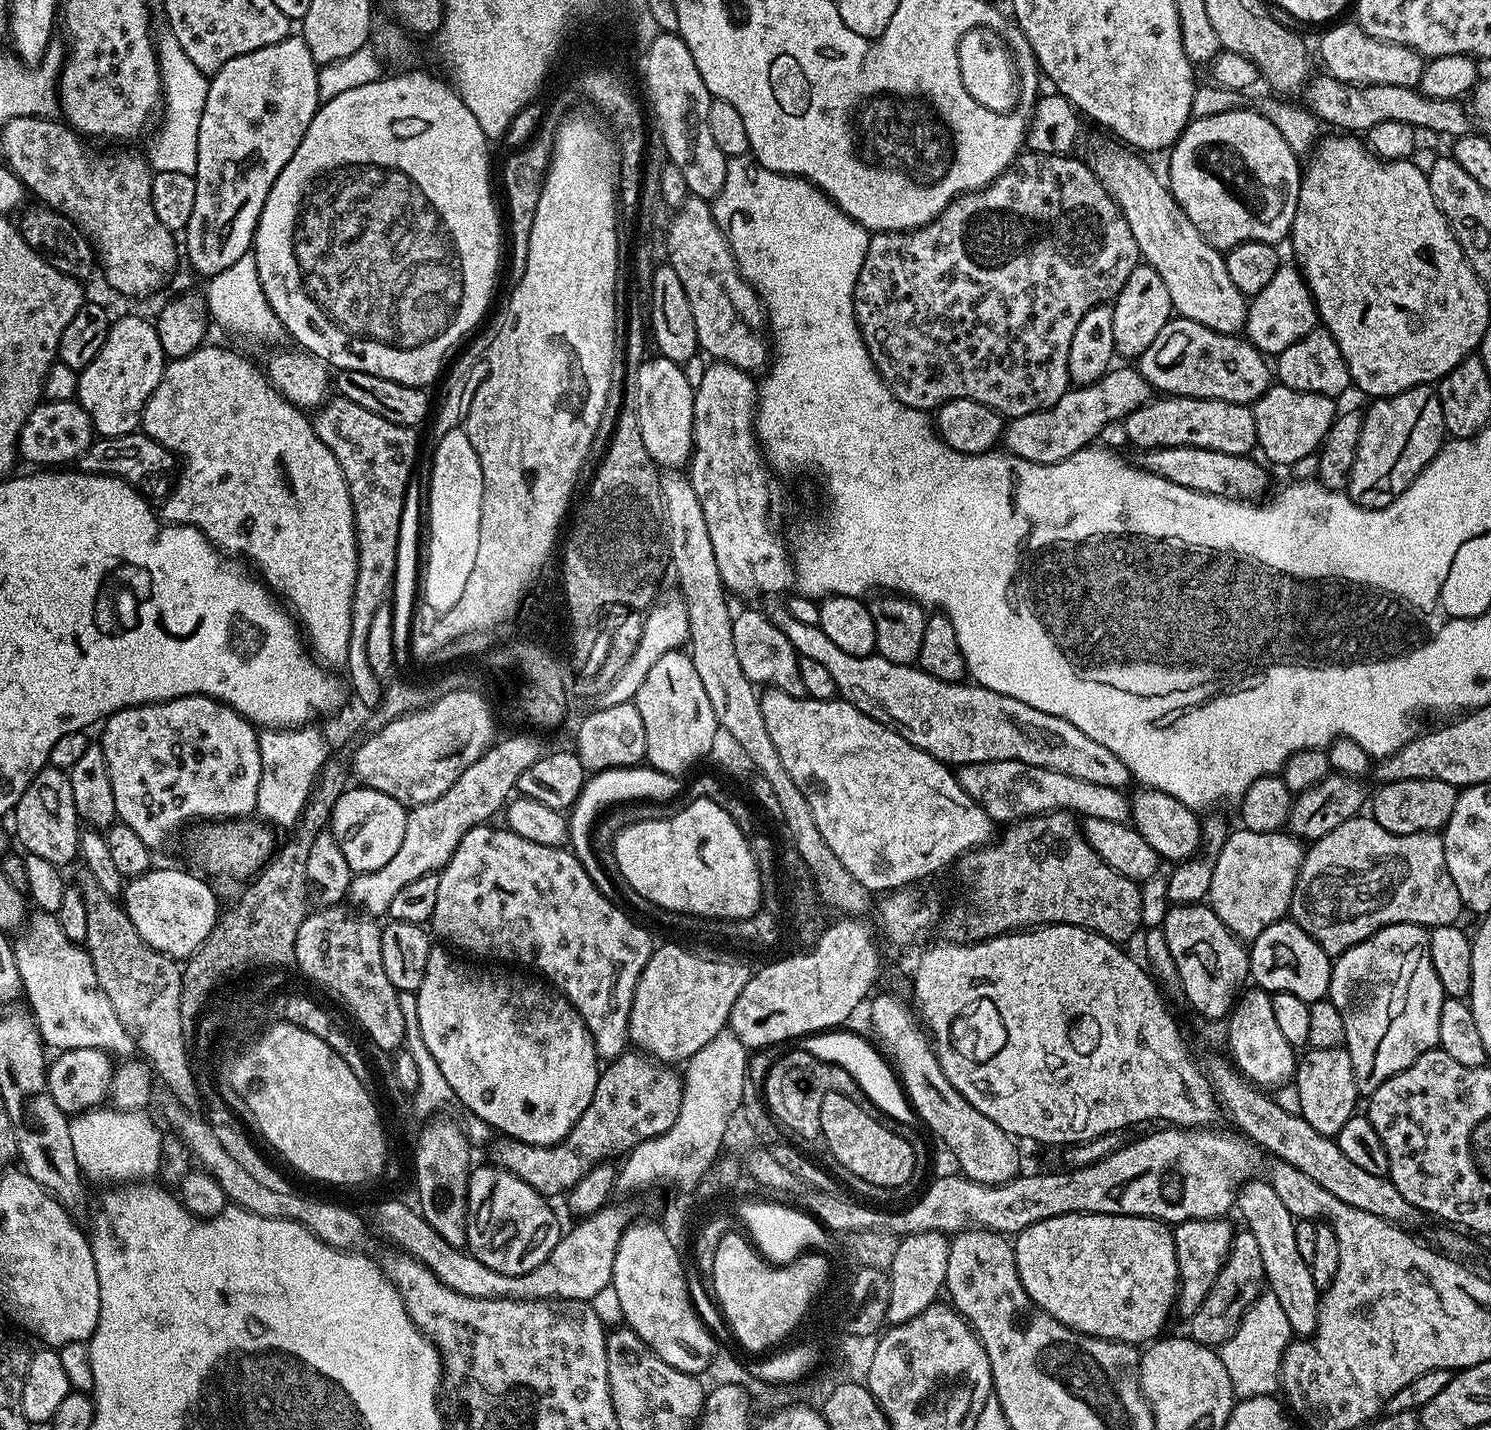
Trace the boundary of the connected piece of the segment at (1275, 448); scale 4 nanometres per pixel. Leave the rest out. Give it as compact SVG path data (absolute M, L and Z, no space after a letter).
M1273 383L1262 397L1251 405L1256 427L1256 443L1259 451L1264 451L1263 459L1272 465L1296 464L1308 455L1311 457L1319 449L1330 426L1336 421L1336 404L1337 401L1331 396L1290 390L1285 384Z

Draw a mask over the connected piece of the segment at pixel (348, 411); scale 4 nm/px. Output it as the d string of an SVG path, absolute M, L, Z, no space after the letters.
M335 399L314 416L314 427L318 438L322 438L325 446L334 454L348 483L348 494L352 500L356 526L356 572L346 656L360 656L366 652L370 622L374 622L374 610L380 603L378 592L385 584L387 587L395 574L399 522L404 495L413 479L418 432L416 428L386 422L386 418L378 418L378 414L370 414L370 410L349 400Z

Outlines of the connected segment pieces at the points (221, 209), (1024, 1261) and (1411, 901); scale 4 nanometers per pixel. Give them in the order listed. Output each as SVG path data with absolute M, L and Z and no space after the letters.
M292 34L278 44L226 62L211 77L201 125L198 126L194 214L190 214L186 229L186 246L192 250L186 260L189 265L196 260L190 266L193 273L201 272L204 278L217 276L250 252L266 198L286 162L294 158L294 150L298 150L310 122L316 117L316 109L321 103L317 73L303 36Z
M1066 1213L1030 1225L1015 1237L1014 1249L1017 1274L1026 1294L1037 1307L1076 1332L1140 1346L1155 1341L1172 1308L1174 1312L1180 1274L1172 1228L1152 1216Z
M1357 814L1342 822L1333 832L1326 834L1318 840L1311 841L1309 848L1312 849L1309 852L1307 849L1302 856L1302 875L1298 880L1298 899L1294 904L1294 912L1296 908L1294 923L1308 935L1308 939L1312 941L1313 945L1321 953L1324 951L1329 958L1341 956L1346 949L1352 948L1364 940L1369 940L1380 928L1390 927L1392 924L1418 924L1434 929L1447 928L1459 921L1456 919L1459 918L1460 912L1462 913L1460 895L1458 894L1458 886L1454 886L1454 878L1450 878L1450 870L1446 870L1444 838L1439 831L1427 830L1415 832L1414 834L1394 834L1390 830L1378 826L1378 822L1372 819L1371 815Z

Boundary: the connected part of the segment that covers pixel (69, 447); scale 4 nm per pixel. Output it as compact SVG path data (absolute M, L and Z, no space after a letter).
M75 399L48 400L37 404L28 415L21 432L20 452L32 466L68 466L71 460L79 461L94 443L91 413Z

